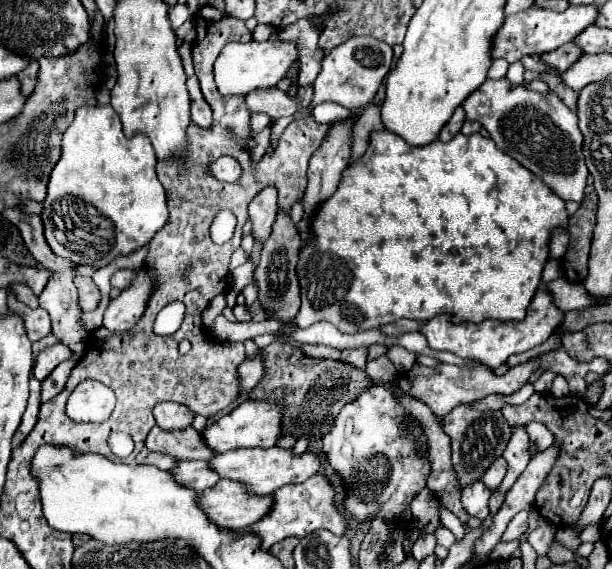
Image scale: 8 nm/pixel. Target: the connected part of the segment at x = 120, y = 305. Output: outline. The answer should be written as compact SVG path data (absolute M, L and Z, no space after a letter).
M141 270L133 286L125 288L115 300L111 300L105 316L103 316L103 326L109 332L125 332L137 322L141 316L141 310L145 310L145 302L149 300L149 294L153 290L153 276L145 270Z

